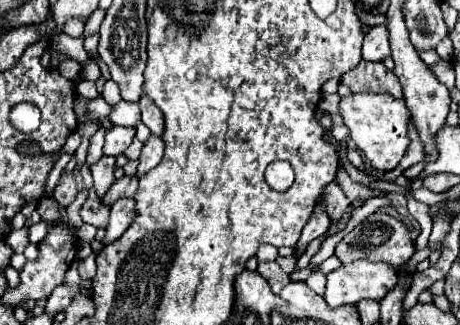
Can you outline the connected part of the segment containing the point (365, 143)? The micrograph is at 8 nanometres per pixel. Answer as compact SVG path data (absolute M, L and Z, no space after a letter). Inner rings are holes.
M353 93L341 97L339 113L349 129L349 137L371 161L373 169L387 173L399 165L409 147L409 111L403 99L393 99L385 93Z

